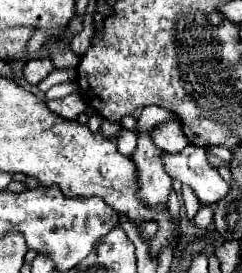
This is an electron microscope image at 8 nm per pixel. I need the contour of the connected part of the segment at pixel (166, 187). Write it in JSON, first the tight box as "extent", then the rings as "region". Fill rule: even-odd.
{"extent":[121,115,172,207],"region":[[[125,115],[121,126],[134,131],[138,137],[138,147],[132,155],[136,165],[136,195],[146,207],[158,207],[168,203],[168,195],[172,191],[172,179],[166,175],[162,161],[158,159],[158,147],[152,143],[150,135],[140,133],[136,129],[136,119],[131,115]]]}

